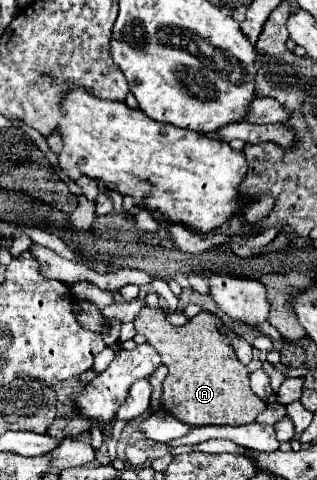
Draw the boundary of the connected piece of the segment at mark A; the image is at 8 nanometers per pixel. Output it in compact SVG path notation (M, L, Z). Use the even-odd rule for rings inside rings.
M149 306L137 314L135 330L159 352L163 364L169 368L163 380L161 402L173 418L187 426L241 426L255 422L265 404L249 388L247 366L241 364L233 348L217 330L219 318L215 314L197 314L185 326L171 326L167 314Z

